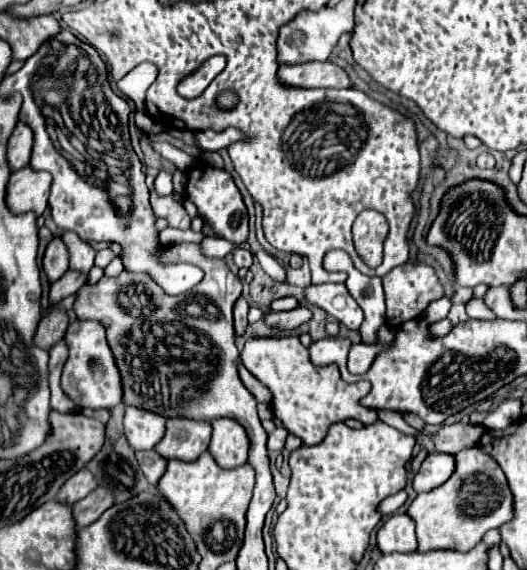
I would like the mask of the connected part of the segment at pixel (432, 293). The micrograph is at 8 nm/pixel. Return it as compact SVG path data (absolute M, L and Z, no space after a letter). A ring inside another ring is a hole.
M405 262L405 264L393 268L389 274L385 274L381 280L383 280L383 288L385 288L385 302L387 302L387 326L391 330L399 330L401 324L407 320L421 318L423 310L433 300L445 296L445 290L439 284L435 270L425 262Z

